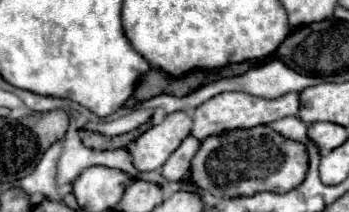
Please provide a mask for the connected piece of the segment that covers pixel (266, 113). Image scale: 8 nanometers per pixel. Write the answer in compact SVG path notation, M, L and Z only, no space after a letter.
M220 93L200 107L194 109L192 113L192 131L198 141L204 141L210 135L220 135L224 131L234 131L234 129L252 129L256 125L268 125L272 121L278 121L282 117L298 115L298 93L286 93L278 99L262 99L262 97L250 97L248 93Z

